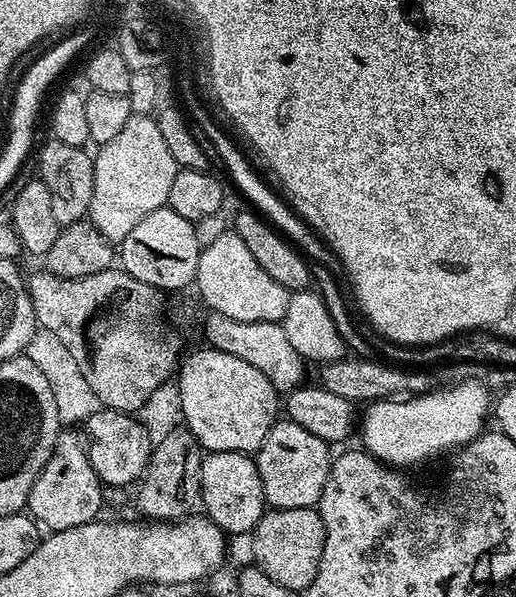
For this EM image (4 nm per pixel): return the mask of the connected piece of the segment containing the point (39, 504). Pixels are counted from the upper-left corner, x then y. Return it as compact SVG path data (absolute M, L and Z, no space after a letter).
M68 431L61 432L46 467L42 467L42 475L38 475L30 489L27 512L57 533L66 531L66 527L78 527L97 520L103 505L104 485L90 463L85 442Z

